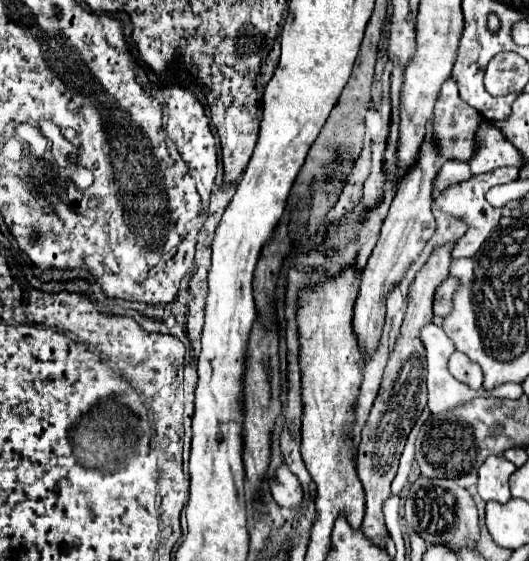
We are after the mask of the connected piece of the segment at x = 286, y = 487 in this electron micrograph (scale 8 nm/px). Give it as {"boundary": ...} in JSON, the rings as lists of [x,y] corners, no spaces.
{"boundary":[[[282,464],[276,470],[276,476],[270,480],[270,492],[282,508],[296,508],[304,500],[302,484],[298,482],[298,476],[288,470],[286,464]]]}

